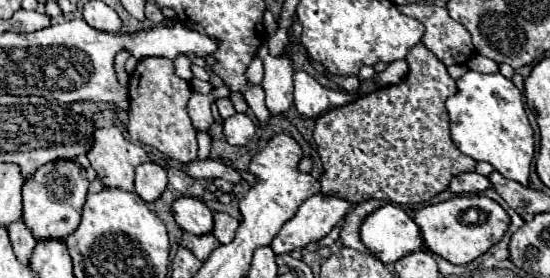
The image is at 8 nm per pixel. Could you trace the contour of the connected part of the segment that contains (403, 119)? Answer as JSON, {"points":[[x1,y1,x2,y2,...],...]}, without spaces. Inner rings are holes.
{"points":[[417,43,405,57,409,63,407,75,391,87,381,87,373,95,365,95,347,103,343,107,331,109,317,117,313,127,313,139,317,143,317,153,321,157,321,193,323,195,343,195,351,205,365,199,383,199,397,205,423,203,445,191,455,175,475,171,477,161,463,155,449,131,449,115,445,109,447,97,455,95,455,79,447,73,447,67,423,45]]}

